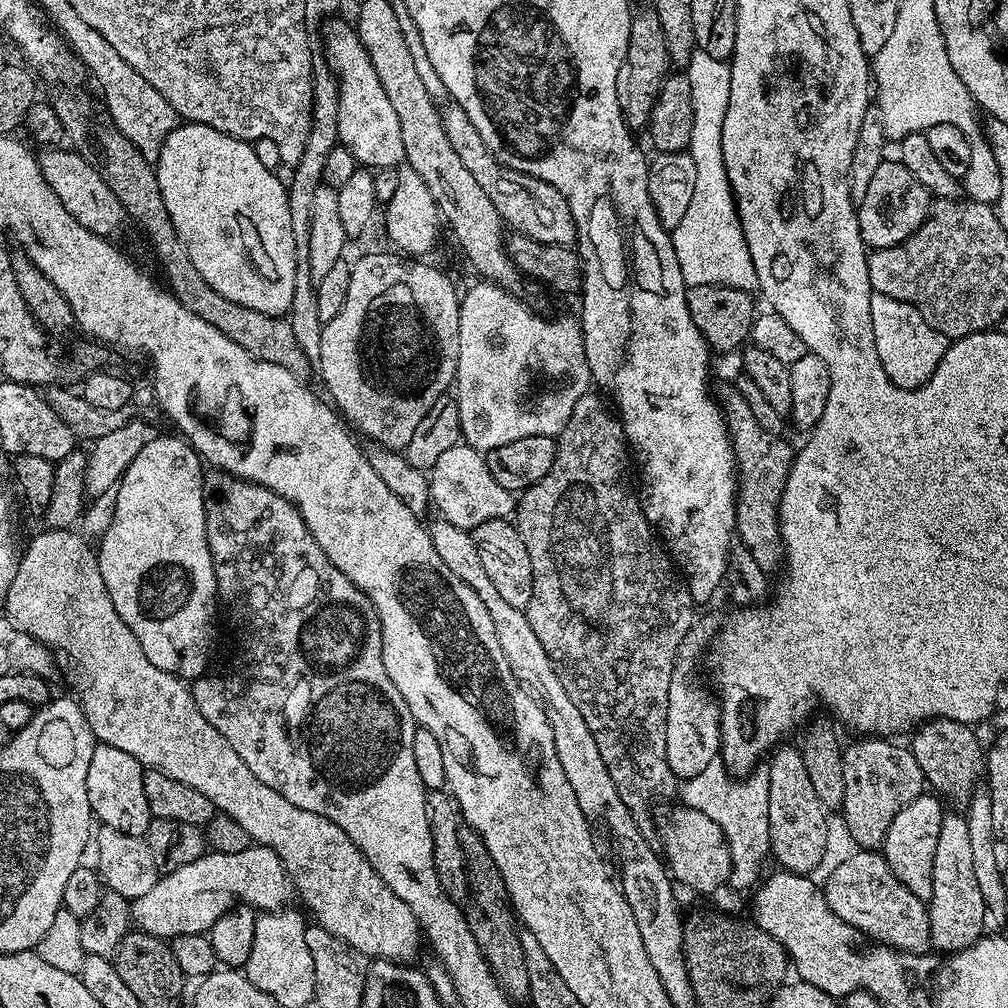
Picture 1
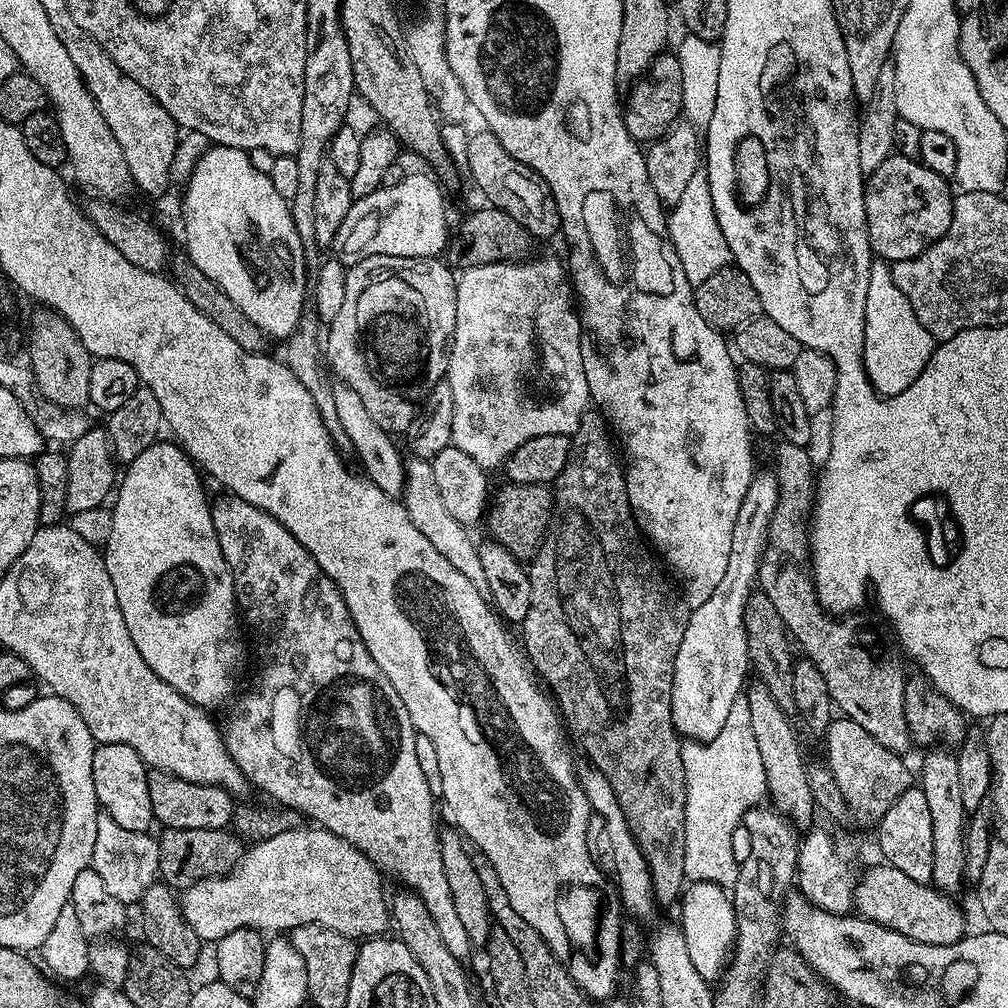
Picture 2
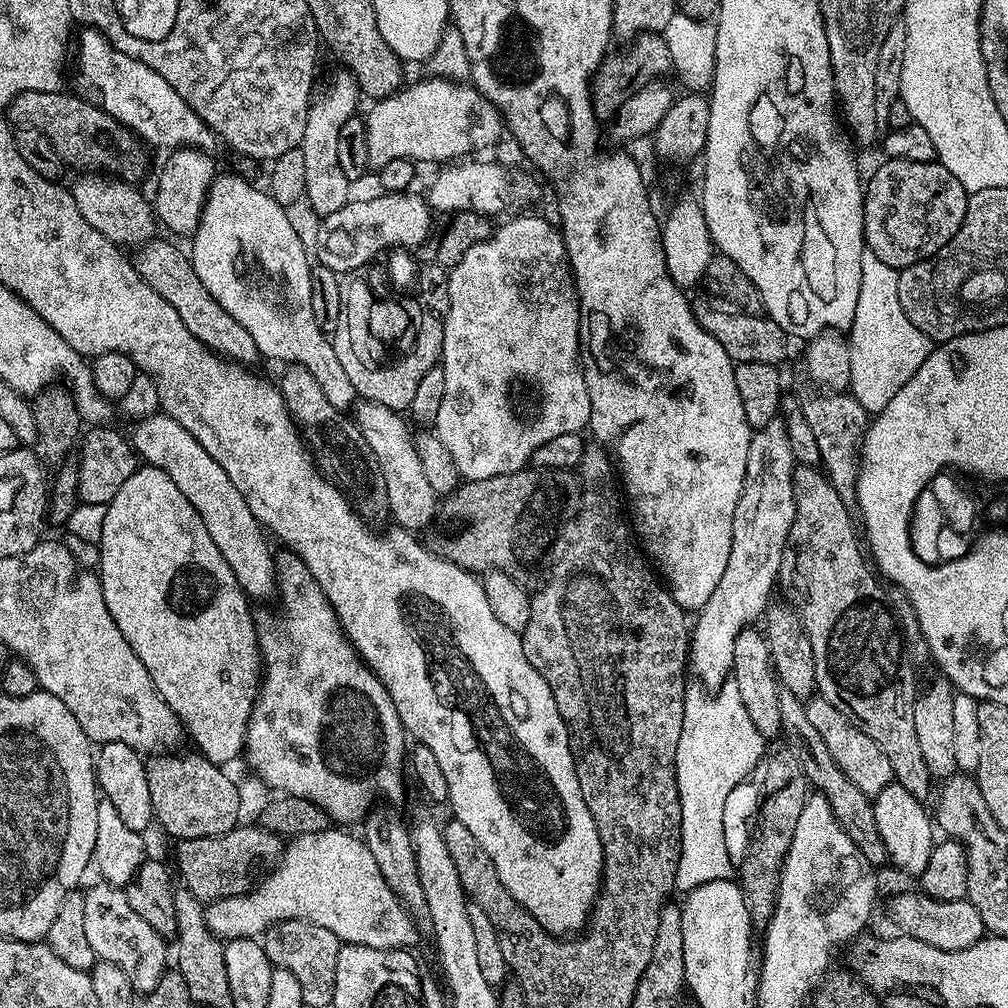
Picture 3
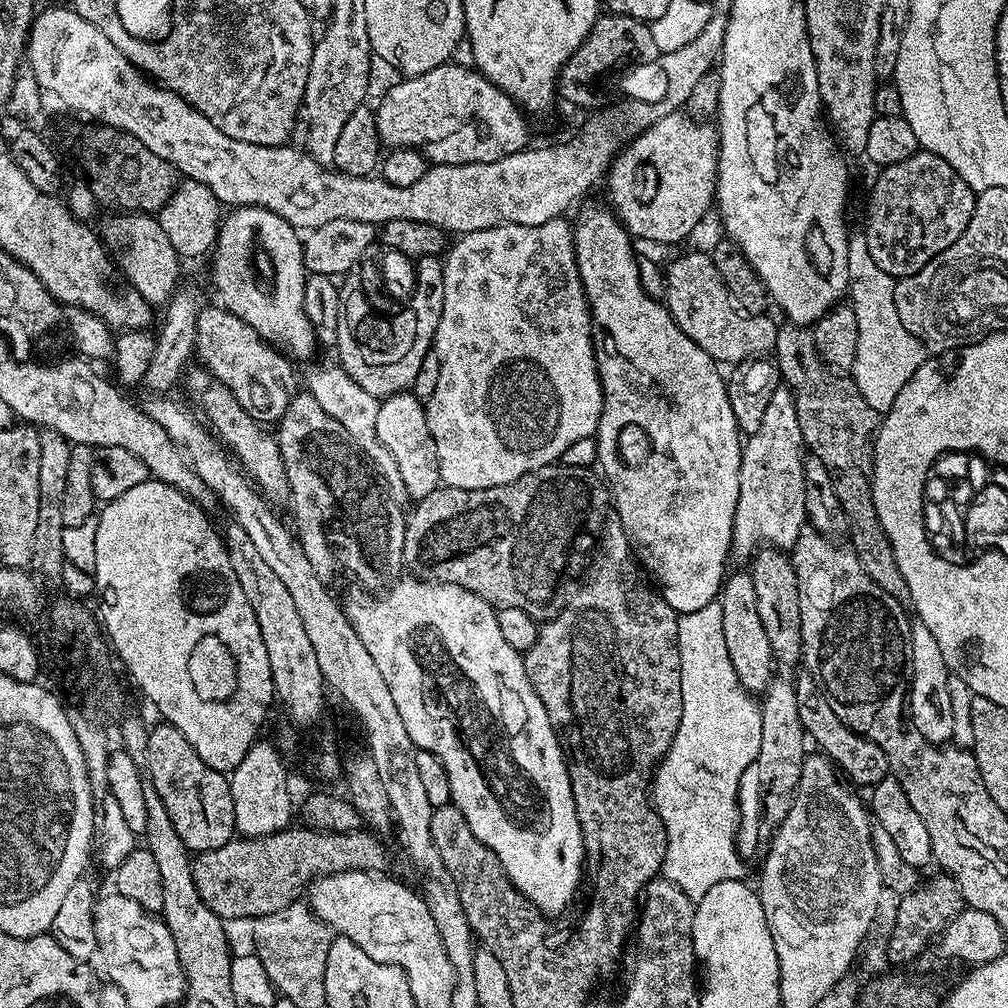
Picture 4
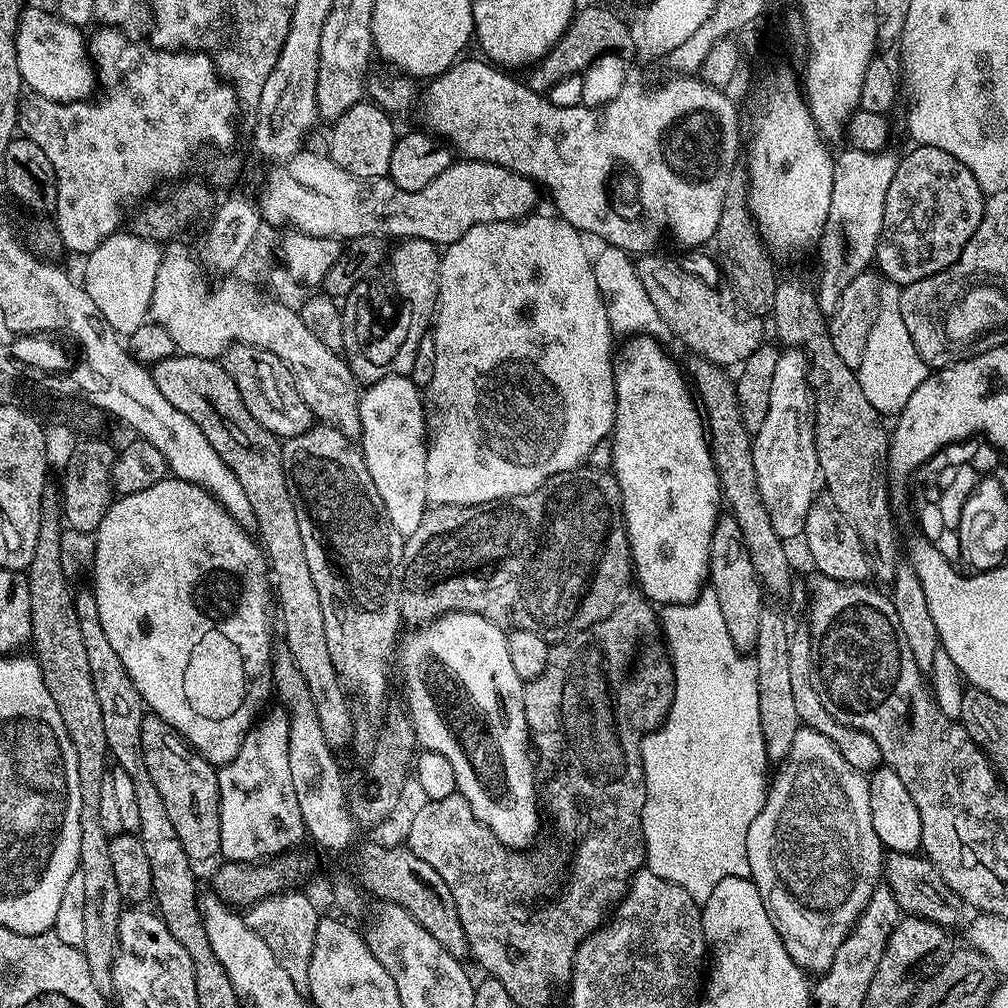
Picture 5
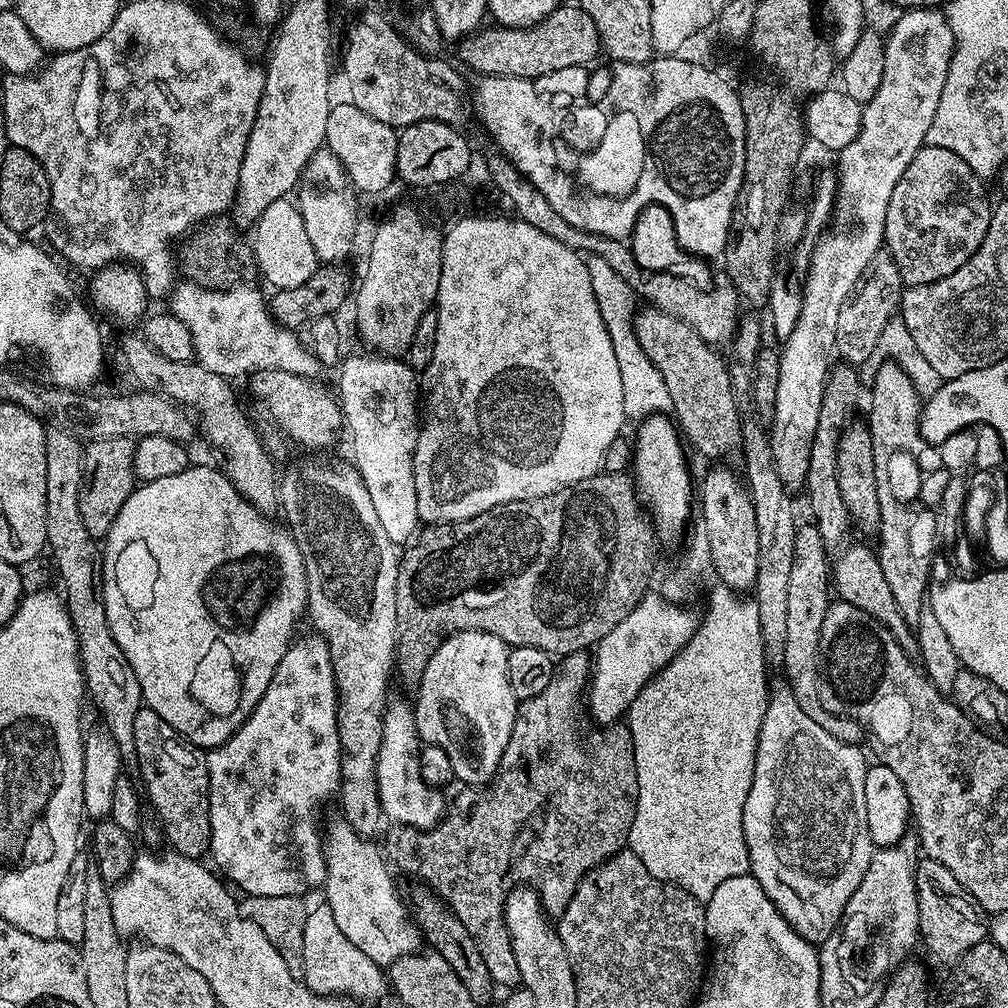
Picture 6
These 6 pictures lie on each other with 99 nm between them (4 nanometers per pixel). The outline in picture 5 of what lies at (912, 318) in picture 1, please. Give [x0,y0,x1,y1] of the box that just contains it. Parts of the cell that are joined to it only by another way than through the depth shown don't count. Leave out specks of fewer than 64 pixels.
[856,282,930,417]

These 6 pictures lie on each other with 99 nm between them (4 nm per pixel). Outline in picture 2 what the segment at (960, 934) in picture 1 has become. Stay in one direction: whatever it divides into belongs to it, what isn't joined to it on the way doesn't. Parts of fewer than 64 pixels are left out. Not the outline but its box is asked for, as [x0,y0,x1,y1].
[918,746,968,894]

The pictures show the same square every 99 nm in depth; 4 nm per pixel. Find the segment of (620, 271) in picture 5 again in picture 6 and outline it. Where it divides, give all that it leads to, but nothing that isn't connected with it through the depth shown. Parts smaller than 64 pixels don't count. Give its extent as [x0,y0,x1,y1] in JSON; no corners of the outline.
[585,255,672,420]

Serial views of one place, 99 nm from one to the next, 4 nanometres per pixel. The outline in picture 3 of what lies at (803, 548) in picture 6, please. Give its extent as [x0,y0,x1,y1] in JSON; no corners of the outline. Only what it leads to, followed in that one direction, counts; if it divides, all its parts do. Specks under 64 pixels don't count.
[805,694,893,798]

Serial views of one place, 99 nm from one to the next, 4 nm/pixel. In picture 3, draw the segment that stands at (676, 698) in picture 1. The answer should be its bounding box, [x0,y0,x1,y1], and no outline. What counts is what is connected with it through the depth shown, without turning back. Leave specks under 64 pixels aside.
[688,418,797,690]

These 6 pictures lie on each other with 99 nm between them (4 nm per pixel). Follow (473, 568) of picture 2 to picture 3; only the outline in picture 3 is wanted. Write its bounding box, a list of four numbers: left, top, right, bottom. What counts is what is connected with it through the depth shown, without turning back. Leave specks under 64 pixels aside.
[354,399,438,534]

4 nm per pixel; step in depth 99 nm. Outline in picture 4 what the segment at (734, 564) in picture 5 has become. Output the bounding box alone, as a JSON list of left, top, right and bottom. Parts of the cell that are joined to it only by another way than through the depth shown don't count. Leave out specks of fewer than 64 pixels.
[718,571,774,694]

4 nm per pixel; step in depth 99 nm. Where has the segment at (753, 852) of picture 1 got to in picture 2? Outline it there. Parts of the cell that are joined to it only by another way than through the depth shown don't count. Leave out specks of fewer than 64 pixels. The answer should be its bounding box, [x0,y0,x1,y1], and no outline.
[681,695,768,886]

